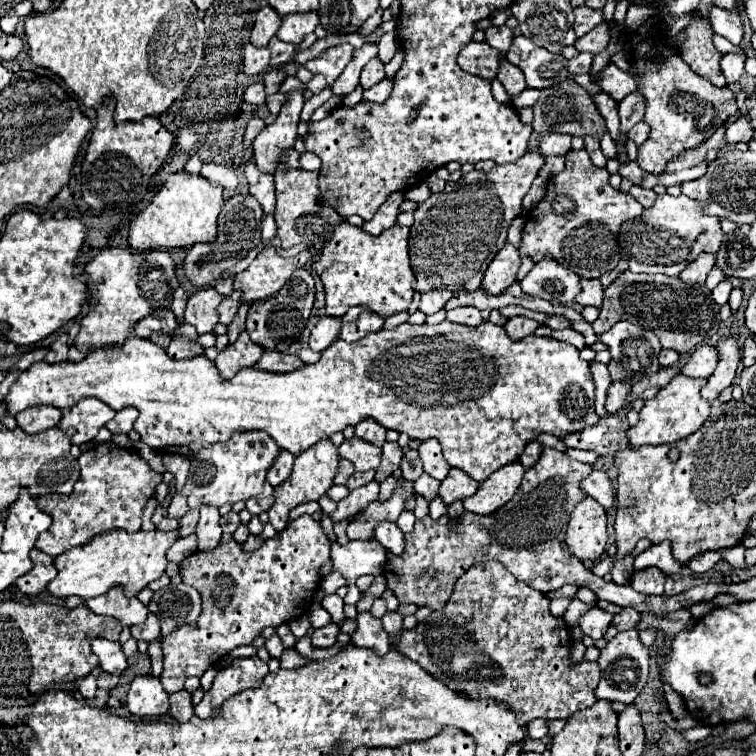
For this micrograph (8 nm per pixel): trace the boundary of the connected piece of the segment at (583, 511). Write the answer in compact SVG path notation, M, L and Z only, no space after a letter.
M585 496L567 526L565 542L573 556L579 560L599 560L607 546L607 514L605 508L591 496Z

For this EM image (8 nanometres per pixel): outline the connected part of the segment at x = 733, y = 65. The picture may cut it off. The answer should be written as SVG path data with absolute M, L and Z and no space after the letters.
M725 54L723 56L723 60L721 60L721 72L727 78L727 86L739 82L739 78L743 74L743 64L745 64L743 56L737 56L737 54Z

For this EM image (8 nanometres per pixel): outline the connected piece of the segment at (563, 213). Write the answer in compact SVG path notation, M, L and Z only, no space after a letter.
M569 150L565 160L565 170L549 180L545 198L527 214L519 252L521 256L529 254L535 262L541 256L551 256L581 278L601 278L621 260L617 246L619 226L639 216L643 206L631 194L615 190L609 184L607 168L597 168L585 150Z

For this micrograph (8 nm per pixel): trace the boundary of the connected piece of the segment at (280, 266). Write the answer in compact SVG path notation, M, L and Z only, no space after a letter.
M267 246L259 256L249 264L247 270L235 276L235 290L239 290L243 300L255 302L275 294L297 268L303 268L311 254L307 250L299 252L293 258L283 258L275 252L273 246Z

